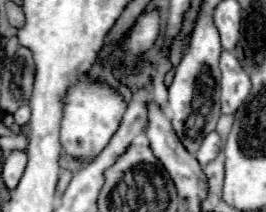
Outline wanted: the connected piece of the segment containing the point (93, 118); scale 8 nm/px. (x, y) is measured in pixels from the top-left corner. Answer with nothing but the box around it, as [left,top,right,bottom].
[60,78,126,162]

